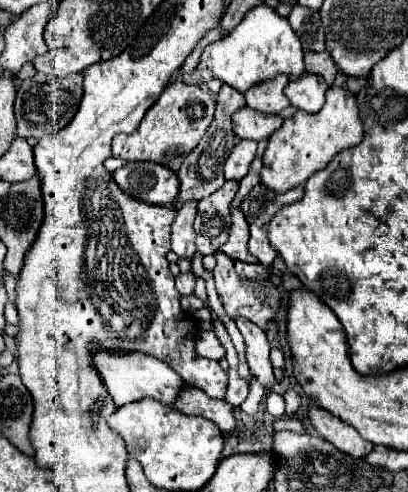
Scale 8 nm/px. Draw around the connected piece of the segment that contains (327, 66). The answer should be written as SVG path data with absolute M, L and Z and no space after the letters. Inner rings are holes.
M322 51L322 53L306 53L304 61L306 61L306 71L308 73L316 73L316 75L324 77L324 81L328 85L334 83L334 77L336 77L338 69L332 63L332 57L328 55L328 51Z

